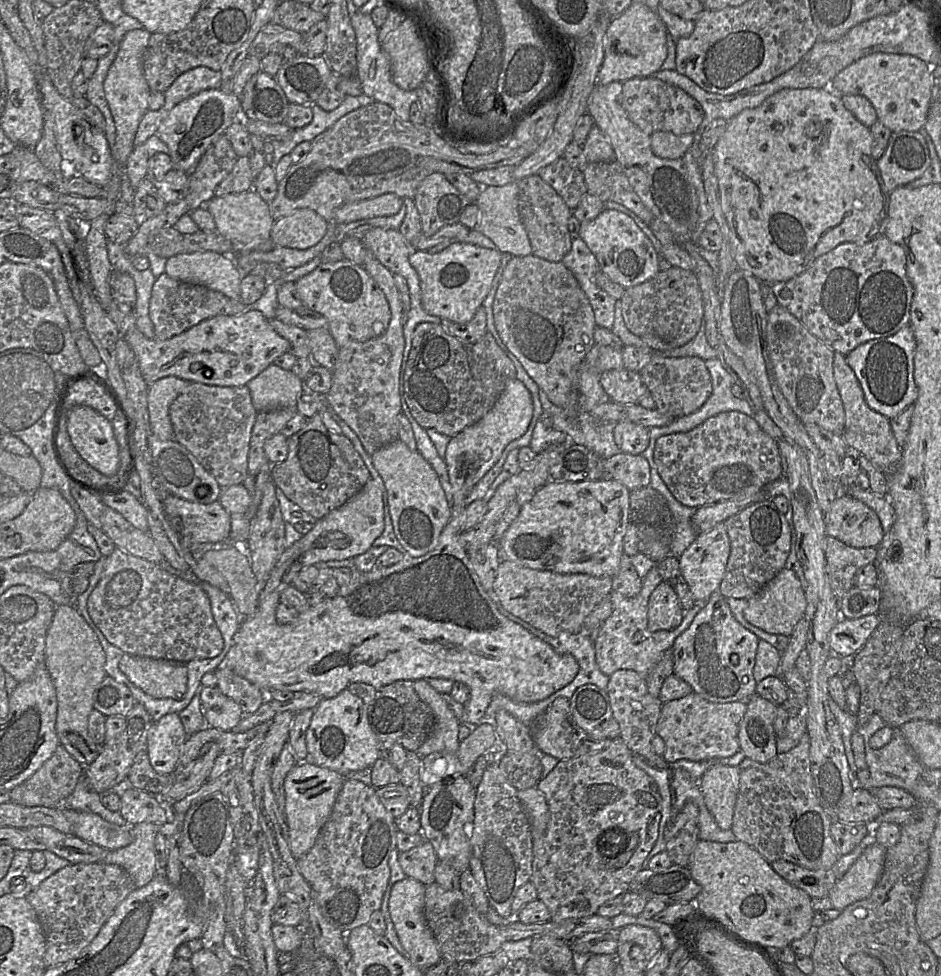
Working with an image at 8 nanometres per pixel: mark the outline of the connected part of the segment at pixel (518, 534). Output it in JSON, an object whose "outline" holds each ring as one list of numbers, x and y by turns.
{"outline":[[614,479,547,482,521,506,518,516,500,538,502,559,538,570,614,577,623,554,624,536,633,520,629,495,630,490]]}

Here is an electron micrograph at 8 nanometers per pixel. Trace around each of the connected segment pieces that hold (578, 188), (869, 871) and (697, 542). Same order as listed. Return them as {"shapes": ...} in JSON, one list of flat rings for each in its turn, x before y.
{"shapes":[[[561,156,537,173,563,199,570,209,575,209,581,197,588,192,582,169,569,165]],[[879,843,868,845,842,878,829,891,834,908,843,910,854,902,867,898,879,881,887,848]],[[719,522,710,530,699,533,683,551,679,557,679,566,695,600,708,601,710,596,718,590,725,575,729,555,730,542,724,522]]]}

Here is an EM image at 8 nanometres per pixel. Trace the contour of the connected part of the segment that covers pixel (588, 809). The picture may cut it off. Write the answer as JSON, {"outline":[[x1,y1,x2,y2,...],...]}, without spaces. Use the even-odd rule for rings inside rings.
{"outline":[[617,737,612,739,610,744,605,749,599,752,587,753,578,757,559,760,558,764,554,767,554,769,546,777,543,777,539,780,539,782,536,784,536,788,544,794,550,814,549,822,545,831,543,833,533,833,532,836,533,861,530,882,534,884,537,890,537,899,542,901,547,906,551,915,551,921,556,923,568,919,584,918,594,915,597,913,599,907,602,906,606,901,628,892,630,883,635,878,637,873,647,867,647,856,649,855,657,841,659,833,659,824,661,820,662,798,659,793,658,786,652,777,650,777,645,771,640,769,634,763,634,754,626,746,623,740,620,737],[612,829,619,829,625,832,627,834,628,842,628,833,636,832,639,836,638,844,635,847,633,855,630,858,629,862,624,867,615,870,608,869,605,866,605,857,608,855,612,855,612,853,608,853,604,848,606,842,606,838,604,838,604,833]]}

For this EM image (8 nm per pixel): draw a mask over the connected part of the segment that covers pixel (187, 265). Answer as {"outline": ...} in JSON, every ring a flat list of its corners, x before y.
{"outline":[[212,251,178,254,166,260,165,273,173,279,204,285,231,299,240,300,240,282,244,275,239,272,233,257,230,255]]}

